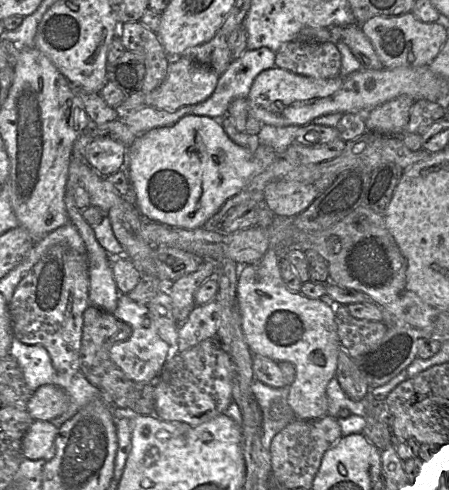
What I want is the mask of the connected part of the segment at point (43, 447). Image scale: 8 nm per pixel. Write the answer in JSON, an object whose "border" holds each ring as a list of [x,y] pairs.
{"border":[[[33,421],[22,440],[22,454],[28,460],[40,460],[50,452],[58,429],[50,421]]]}

